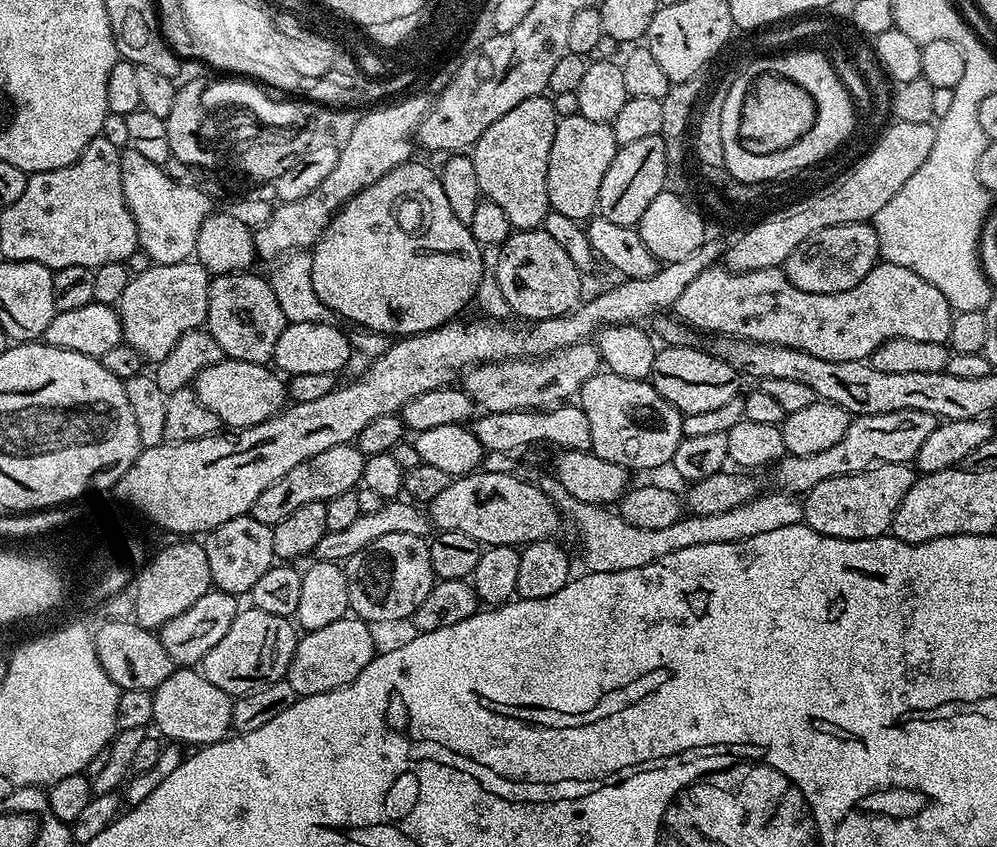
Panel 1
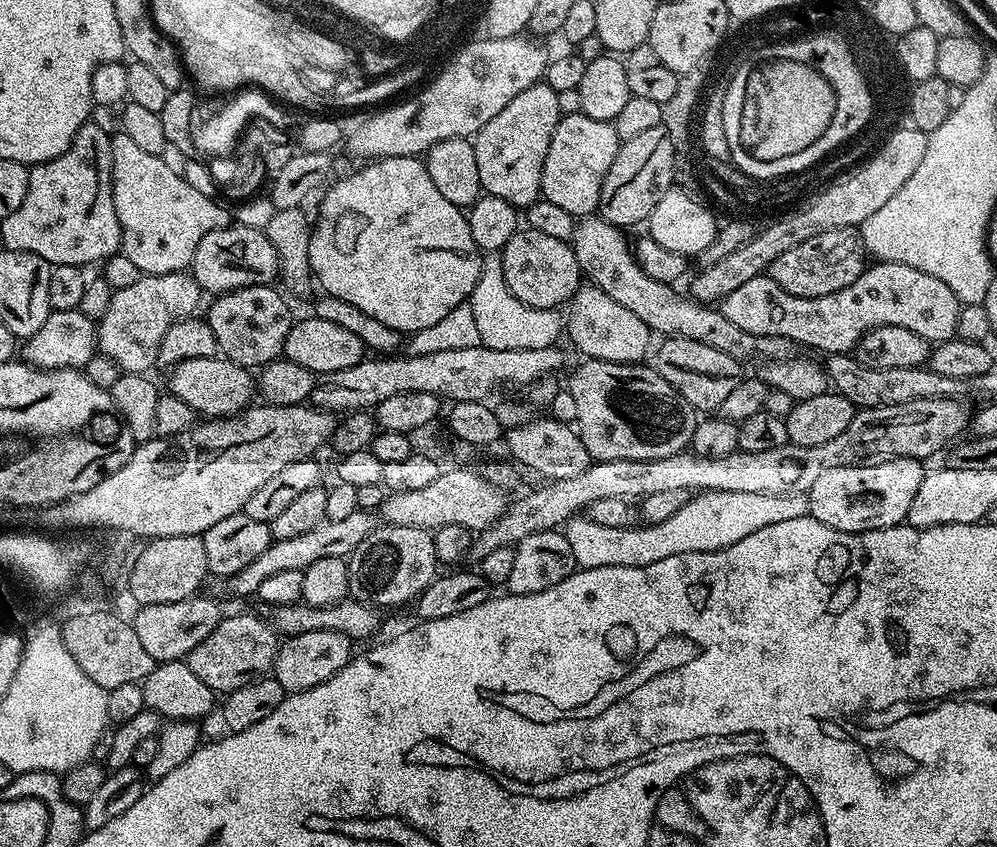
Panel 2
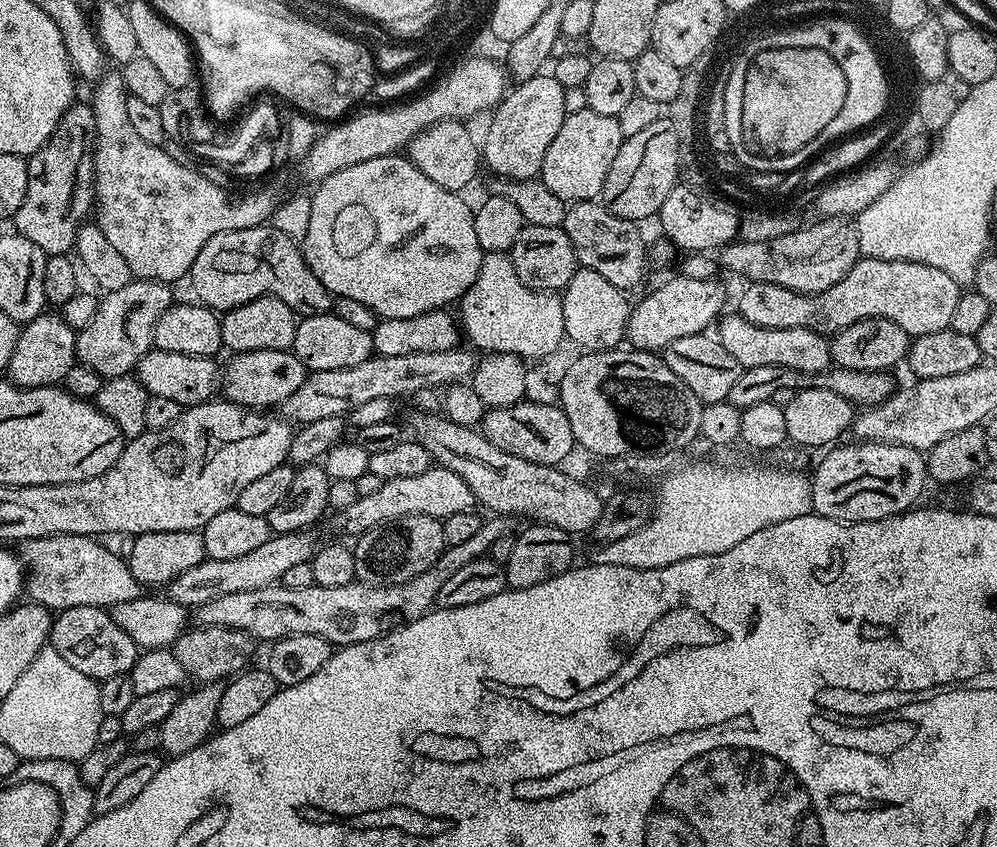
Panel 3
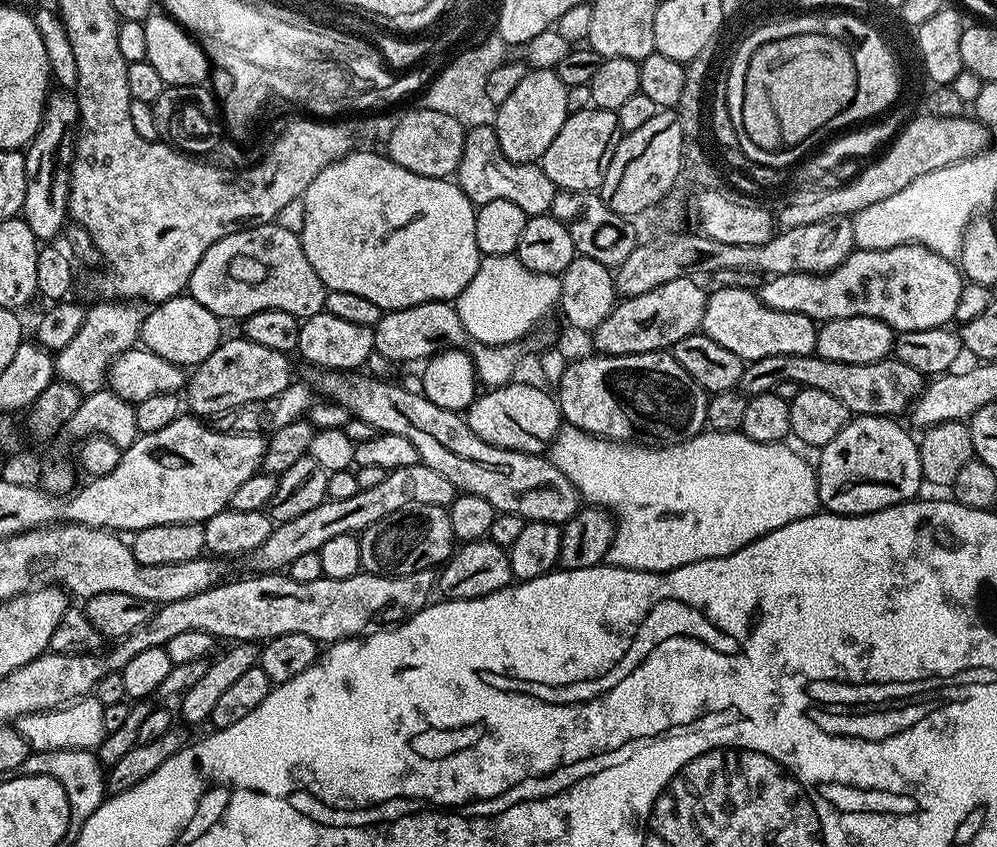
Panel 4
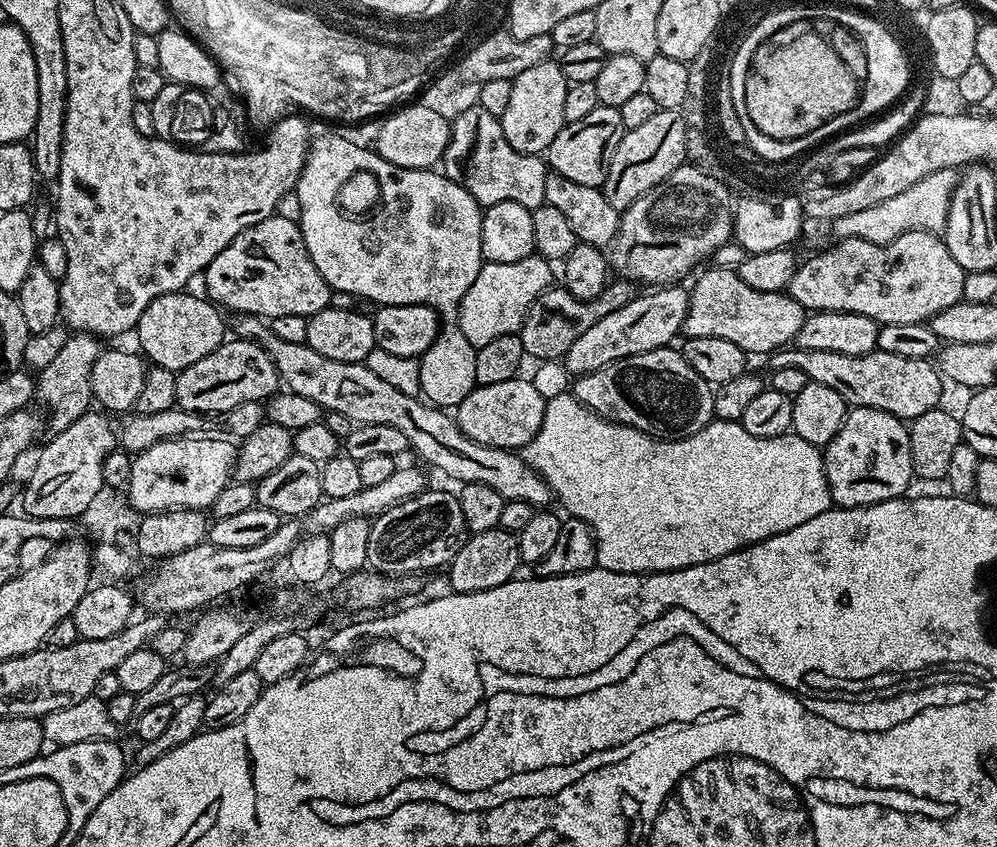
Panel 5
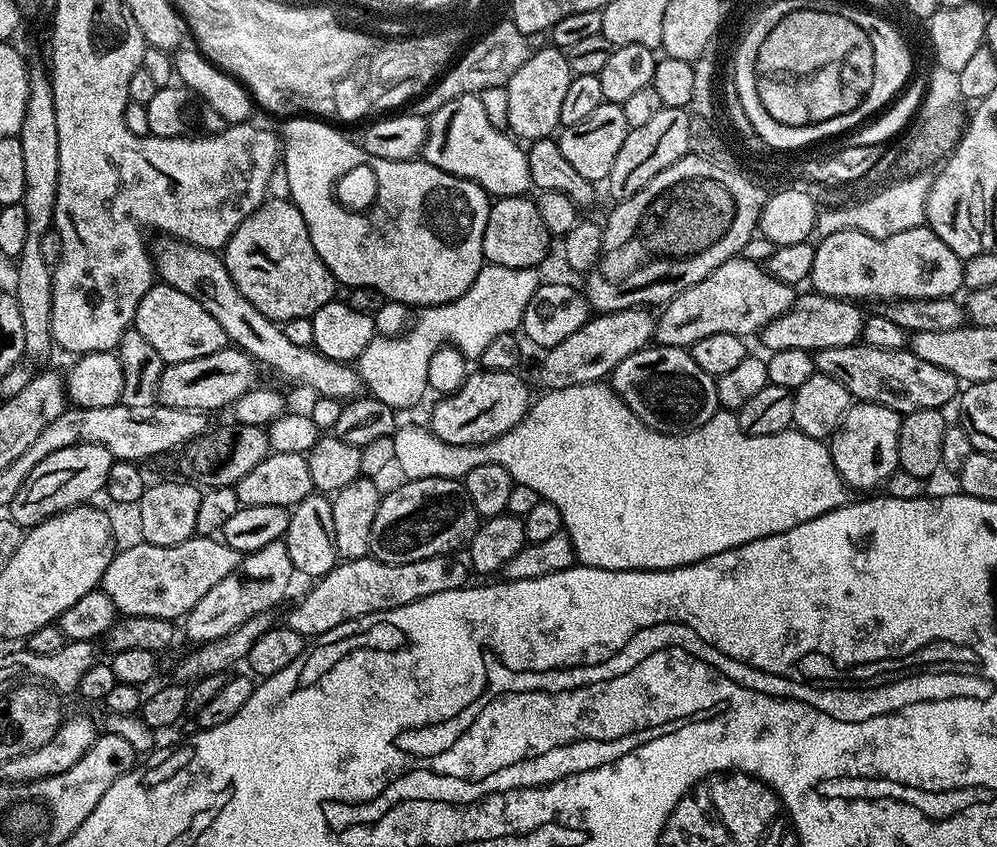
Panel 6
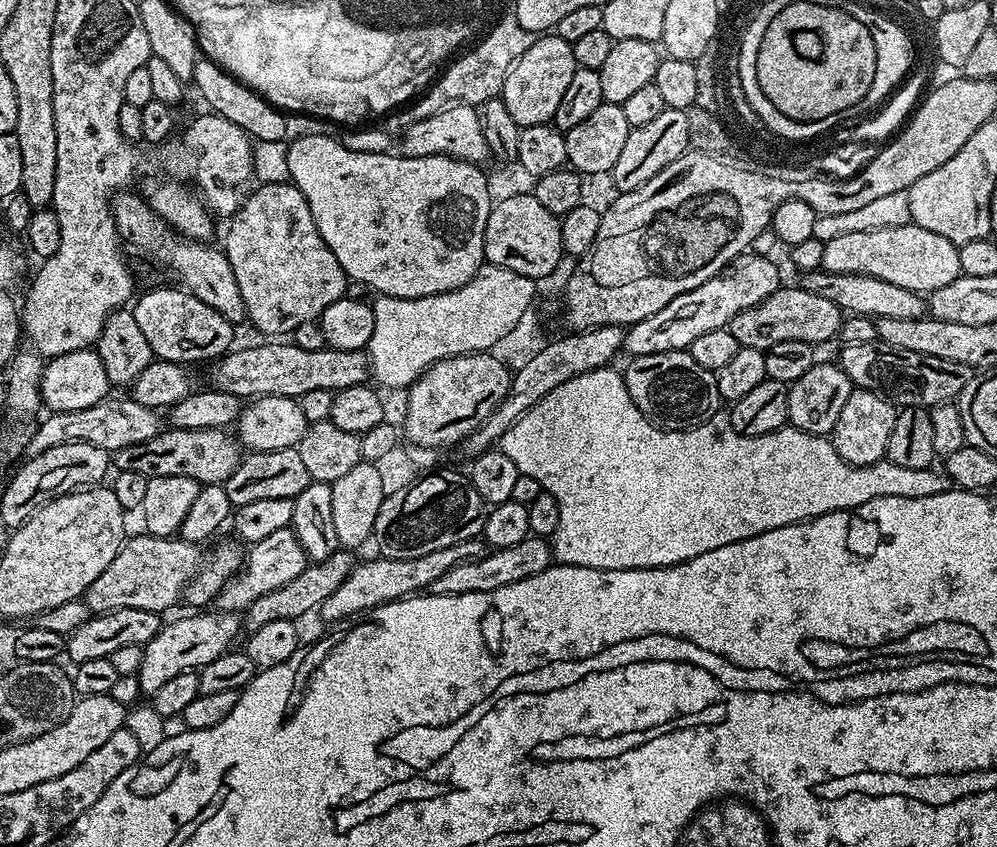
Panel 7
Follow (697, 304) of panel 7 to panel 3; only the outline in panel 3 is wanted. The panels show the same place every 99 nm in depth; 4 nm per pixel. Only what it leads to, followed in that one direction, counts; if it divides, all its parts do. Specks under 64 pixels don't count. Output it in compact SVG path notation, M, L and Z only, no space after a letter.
M739 314L727 316L725 315L719 321L718 339L723 348L737 360L741 369L774 366L791 368L792 371L801 374L807 374L807 372L823 374L829 371L832 364L832 350L829 341L821 333L810 330L807 326L763 328L754 326L754 322L746 322L746 318Z

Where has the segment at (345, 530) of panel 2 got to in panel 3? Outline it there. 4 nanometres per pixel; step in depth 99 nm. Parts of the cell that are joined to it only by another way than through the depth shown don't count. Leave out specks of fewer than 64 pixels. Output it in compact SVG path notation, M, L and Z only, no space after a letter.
M311 531L278 532L269 535L258 550L250 554L242 554L242 558L226 558L225 560L204 559L198 566L186 570L177 580L167 585L167 599L185 606L209 604L212 600L222 598L226 594L242 594L242 590L262 590L279 585L284 579L286 570L294 566L309 563L318 551L318 543Z

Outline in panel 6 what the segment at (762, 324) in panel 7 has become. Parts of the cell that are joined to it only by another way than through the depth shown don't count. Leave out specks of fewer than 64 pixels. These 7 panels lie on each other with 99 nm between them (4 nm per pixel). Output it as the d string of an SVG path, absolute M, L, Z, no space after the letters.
M811 290L805 291L806 294L797 295L796 303L792 305L790 310L786 310L786 314L782 314L778 318L774 318L774 322L770 322L766 327L760 329L758 339L764 348L768 348L769 353L778 350L806 350L813 354L826 350L830 346L850 346L857 343L861 339L864 331L863 311L859 312L857 305L851 300L839 300L833 296L823 296Z

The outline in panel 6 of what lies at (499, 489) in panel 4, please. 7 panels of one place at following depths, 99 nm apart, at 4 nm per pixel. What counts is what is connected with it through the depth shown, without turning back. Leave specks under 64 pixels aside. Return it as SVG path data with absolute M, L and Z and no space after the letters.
M160 238L157 244L151 245L150 251L154 257L155 275L163 283L174 286L174 290L182 290L182 294L190 294L190 298L202 302L202 306L206 306L206 310L210 310L210 315L218 321L218 326L226 330L229 345L241 348L257 365L264 367L265 364L273 368L282 379L292 384L301 384L316 396L347 402L361 395L360 374L355 367L343 360L326 358L313 347L297 346L290 342L283 327L277 321L266 318L266 314L258 311L250 298L238 290L219 251L199 248L175 238Z

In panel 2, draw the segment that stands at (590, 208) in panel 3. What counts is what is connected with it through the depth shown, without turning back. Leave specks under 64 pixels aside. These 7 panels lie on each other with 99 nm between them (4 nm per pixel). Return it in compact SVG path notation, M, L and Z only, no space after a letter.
M584 218L573 227L570 241L574 254L578 258L578 266L585 277L588 276L593 285L610 294L614 302L626 306L630 314L638 314L642 322L653 333L661 337L681 336L702 342L706 346L714 346L714 350L722 350L722 354L730 354L742 366L748 366L751 360L759 362L779 362L795 357L798 346L790 338L781 336L755 336L742 330L735 322L730 322L719 307L697 302L687 295L679 296L669 285L654 282L640 269L636 261L633 245L621 229L610 222L599 218Z

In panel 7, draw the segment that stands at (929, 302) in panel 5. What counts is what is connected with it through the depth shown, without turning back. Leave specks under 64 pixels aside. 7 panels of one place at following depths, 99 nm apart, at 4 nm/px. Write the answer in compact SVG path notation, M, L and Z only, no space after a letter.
M910 223L882 230L858 230L858 234L838 234L838 238L825 240L822 269L834 274L877 276L894 282L894 286L906 286L911 292L930 294L962 274L958 266L959 253L959 247L942 238L942 234Z

